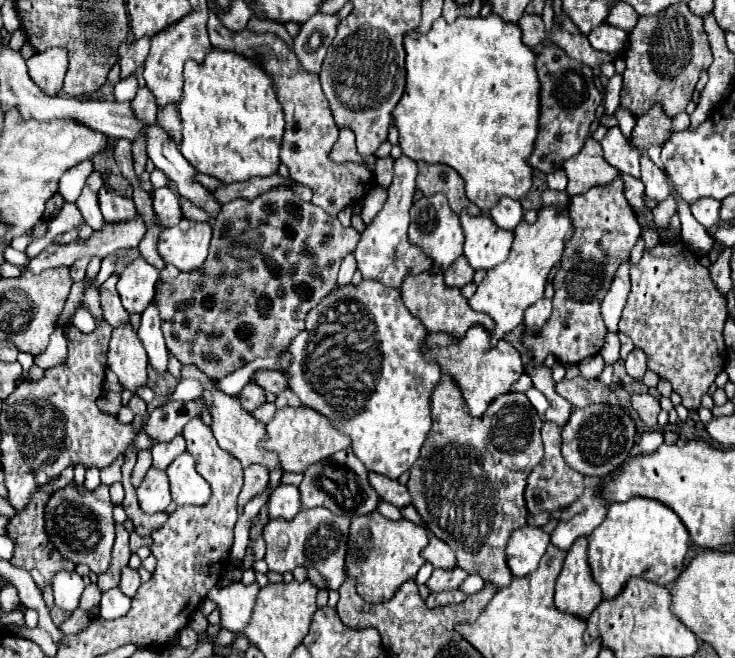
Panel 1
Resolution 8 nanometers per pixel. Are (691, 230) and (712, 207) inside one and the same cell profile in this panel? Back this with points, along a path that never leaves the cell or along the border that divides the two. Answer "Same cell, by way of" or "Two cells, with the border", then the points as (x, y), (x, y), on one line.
Two cells, with the border (689, 205), (689, 209), (692, 211), (694, 218), (696, 218), (696, 220), (700, 224), (702, 224), (704, 228), (707, 229)

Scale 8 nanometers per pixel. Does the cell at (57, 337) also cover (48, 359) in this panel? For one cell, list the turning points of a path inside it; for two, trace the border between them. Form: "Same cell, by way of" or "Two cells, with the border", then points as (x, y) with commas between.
Same cell, by way of (56, 348)

